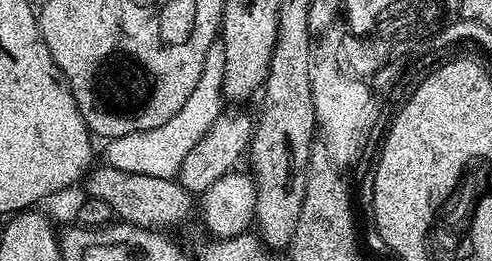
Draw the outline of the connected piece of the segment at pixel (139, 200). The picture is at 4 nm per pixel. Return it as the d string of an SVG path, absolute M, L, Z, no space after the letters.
M108 163L98 164L89 170L84 178L85 193L95 199L103 199L107 207L111 207L114 218L120 219L127 225L138 225L144 229L156 229L158 231L173 231L176 225L181 225L193 213L195 209L195 197L172 177L156 177L155 175L135 175L127 171L119 171L115 166Z

